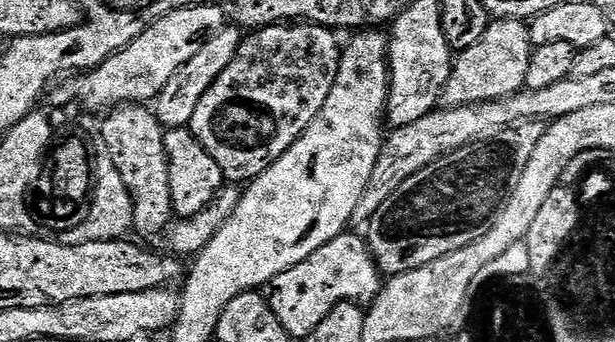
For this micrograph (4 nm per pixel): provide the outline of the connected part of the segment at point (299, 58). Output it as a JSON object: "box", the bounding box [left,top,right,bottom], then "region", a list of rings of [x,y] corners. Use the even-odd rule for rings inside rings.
{"box":[189,22,341,186],"region":[[[306,22],[274,24],[244,35],[233,62],[221,70],[213,86],[209,86],[201,102],[197,102],[189,125],[197,142],[201,142],[213,162],[221,166],[224,181],[243,186],[257,179],[268,164],[281,158],[281,154],[301,138],[309,122],[317,118],[321,106],[325,106],[325,98],[329,98],[329,90],[333,90],[339,69],[341,40],[339,44],[335,36],[338,35],[330,28]]]}

